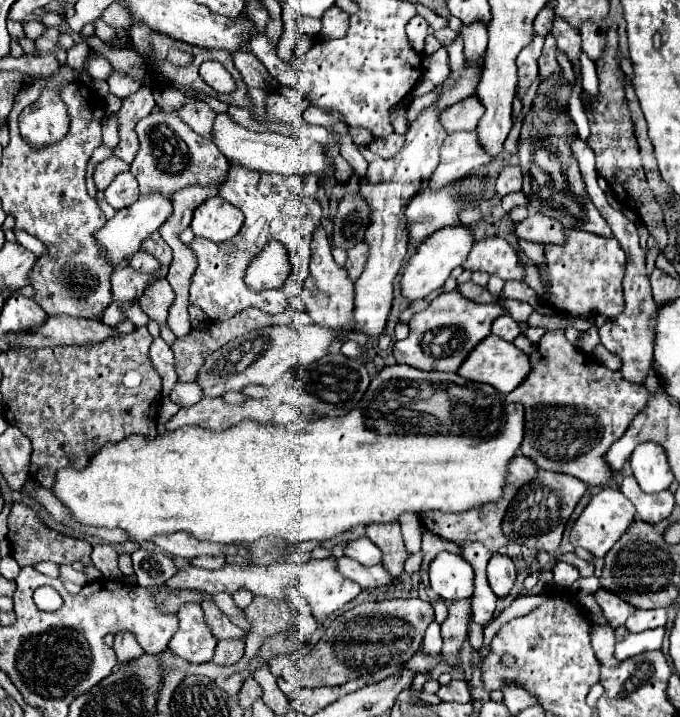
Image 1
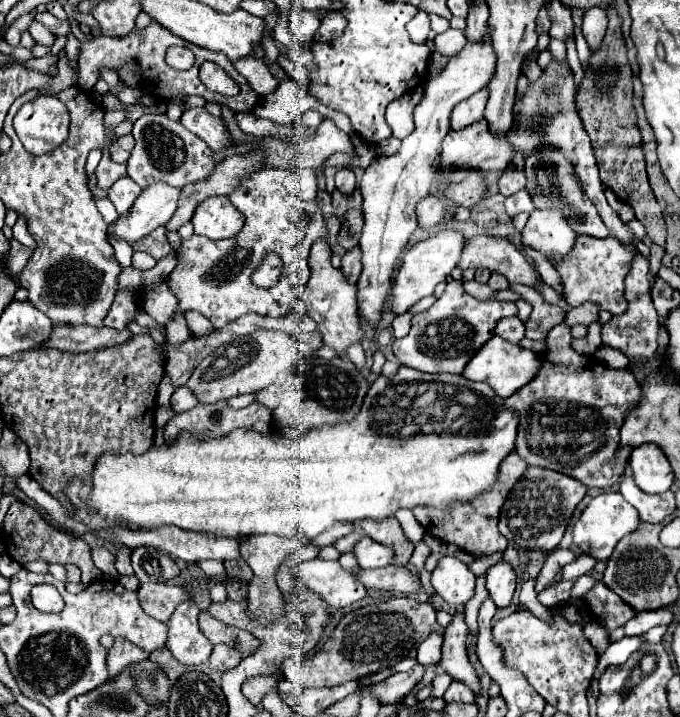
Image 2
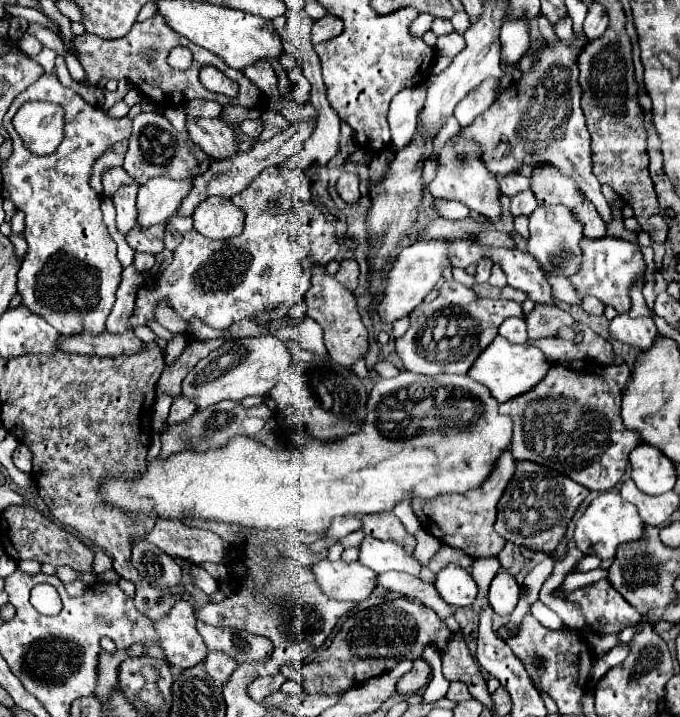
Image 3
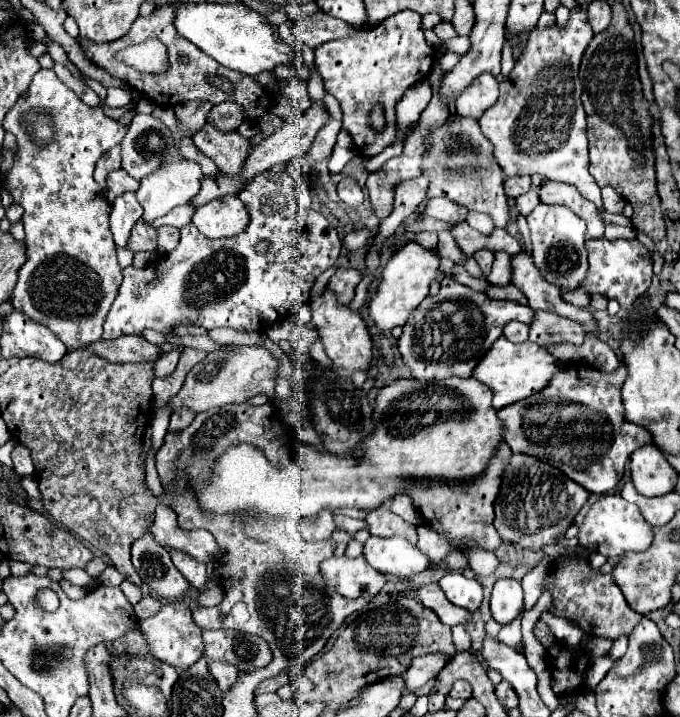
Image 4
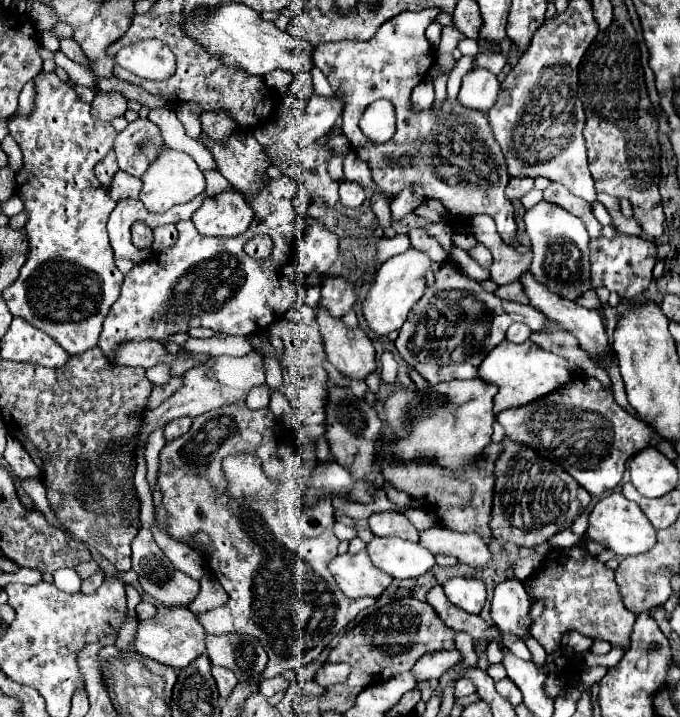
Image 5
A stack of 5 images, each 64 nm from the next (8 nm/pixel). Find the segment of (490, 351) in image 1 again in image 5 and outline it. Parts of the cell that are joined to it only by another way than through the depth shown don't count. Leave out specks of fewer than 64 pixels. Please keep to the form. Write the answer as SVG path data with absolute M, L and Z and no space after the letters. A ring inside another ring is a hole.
M504 340L484 358L480 366L480 378L500 388L500 392L494 398L494 412L498 416L506 408L518 408L530 404L540 396L548 396L548 392L554 392L556 388L564 388L564 384L568 384L568 380L574 378L574 370L562 356L542 350L532 340L526 340L522 344Z

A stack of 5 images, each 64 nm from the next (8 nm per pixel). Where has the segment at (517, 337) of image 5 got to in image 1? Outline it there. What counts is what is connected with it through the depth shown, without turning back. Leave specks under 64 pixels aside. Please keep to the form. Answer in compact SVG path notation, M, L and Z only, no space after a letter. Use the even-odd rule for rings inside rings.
M500 316L498 320L494 320L494 324L492 324L492 332L494 332L496 336L508 340L508 342L512 342L516 336L522 334L520 324L518 324L512 316Z

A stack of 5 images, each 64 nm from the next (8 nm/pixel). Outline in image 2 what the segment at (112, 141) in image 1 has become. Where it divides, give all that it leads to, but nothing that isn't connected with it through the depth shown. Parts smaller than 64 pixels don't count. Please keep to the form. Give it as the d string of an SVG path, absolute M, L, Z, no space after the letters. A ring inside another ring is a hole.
M123 109L119 111L107 111L104 116L104 125L108 130L112 130L114 126L117 126L126 117L127 112ZM115 139L110 141L110 144L103 150L102 160L96 168L96 178L98 178L98 186L100 188L112 188L112 184L116 180L120 180L120 176L126 176L126 164L116 164L110 160L109 147L115 142Z

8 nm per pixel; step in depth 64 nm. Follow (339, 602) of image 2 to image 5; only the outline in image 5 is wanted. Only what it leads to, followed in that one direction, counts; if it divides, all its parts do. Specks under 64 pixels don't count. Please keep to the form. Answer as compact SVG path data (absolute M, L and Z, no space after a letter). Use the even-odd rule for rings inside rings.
M360 550L358 554L342 554L336 556L328 564L332 576L336 578L336 584L342 588L342 592L348 598L362 598L362 596L380 596L390 582L394 580L380 568L376 568L368 556L366 550Z

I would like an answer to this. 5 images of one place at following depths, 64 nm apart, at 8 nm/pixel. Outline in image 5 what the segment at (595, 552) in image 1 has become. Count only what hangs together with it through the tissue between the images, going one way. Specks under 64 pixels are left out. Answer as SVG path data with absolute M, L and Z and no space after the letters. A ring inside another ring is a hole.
M612 492L606 498L602 498L590 512L590 526L586 530L586 536L604 542L610 550L614 550L618 556L636 556L648 552L656 544L656 530L652 528L650 520L640 512L636 504L626 500L620 492Z

